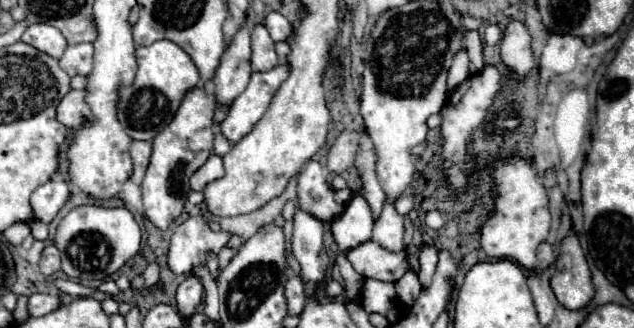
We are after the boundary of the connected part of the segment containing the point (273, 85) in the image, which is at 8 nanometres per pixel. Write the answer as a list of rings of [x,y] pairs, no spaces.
[[[285,63],[277,65],[267,73],[253,73],[247,89],[233,101],[225,121],[221,123],[221,133],[231,141],[241,141],[253,125],[263,117],[267,111],[273,95],[277,93],[279,85],[287,79],[289,69]]]

